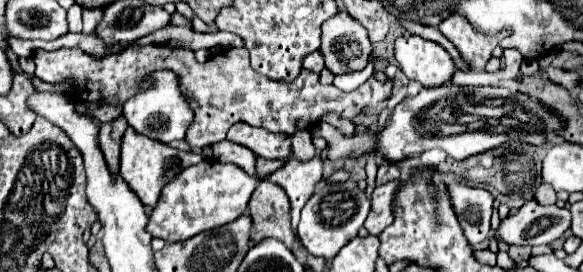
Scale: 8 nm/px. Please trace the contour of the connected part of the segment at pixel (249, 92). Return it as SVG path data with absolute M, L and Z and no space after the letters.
M129 46L121 54L111 54L101 60L81 52L79 48L61 48L53 52L37 50L33 52L35 76L49 84L71 82L75 88L75 98L83 102L101 102L101 104L125 104L139 90L147 88L147 78L159 70L171 70L177 76L179 90L191 104L195 118L187 128L185 140L189 146L203 148L205 144L215 144L226 139L231 124L245 122L249 126L261 126L269 132L279 132L293 136L299 130L313 128L323 114L335 112L341 118L353 120L363 108L377 108L391 96L391 80L379 82L369 78L353 92L341 92L339 88L321 86L319 76L309 70L301 70L299 78L291 84L279 84L251 68L247 48L229 48L219 50L209 56L205 64L199 64L193 58L191 50L175 50L169 46Z

